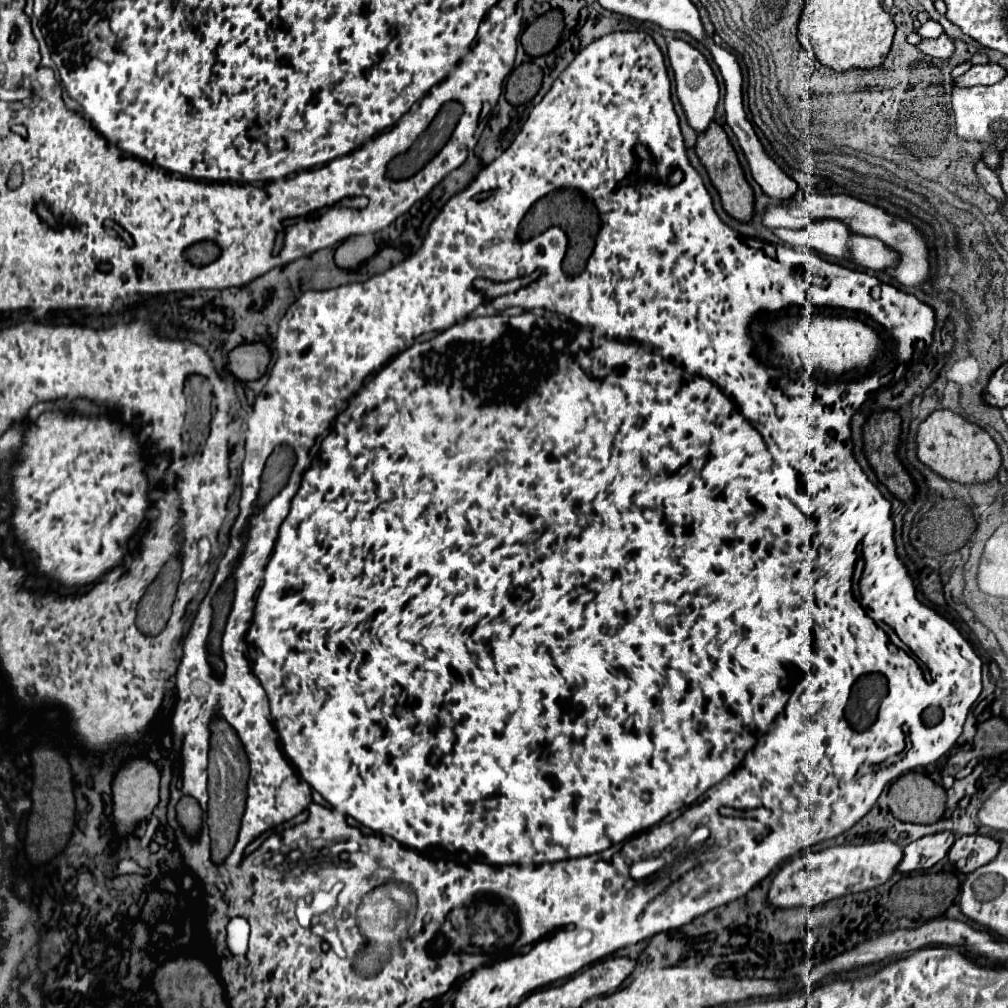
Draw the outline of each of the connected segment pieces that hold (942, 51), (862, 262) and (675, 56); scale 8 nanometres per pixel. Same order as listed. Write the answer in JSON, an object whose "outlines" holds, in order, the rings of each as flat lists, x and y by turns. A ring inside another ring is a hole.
{"outlines":[[[942,34,940,38,922,40,918,44,918,48,934,58,950,58,954,54,954,40,948,34]],[[850,234,848,260,870,270,888,270,900,262,900,254,896,250,890,250,890,246,880,244,878,238]],[[672,38,668,42,668,56,670,56,670,66,674,68,674,78,676,78,676,94,684,106,684,112,688,116,688,124,696,130,702,132,708,128,710,120,714,118,714,110,720,98,720,86,716,80,716,74,710,66,710,62,706,60,706,56,692,46,686,40,680,38]]]}

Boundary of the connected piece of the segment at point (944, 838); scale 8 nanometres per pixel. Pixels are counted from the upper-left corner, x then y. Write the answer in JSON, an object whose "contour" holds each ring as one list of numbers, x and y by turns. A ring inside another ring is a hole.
{"contour":[[936,832,918,838,916,842,908,844,904,848,904,860,900,862,900,872,912,872,912,870,928,870,936,862,940,862,950,846,954,844,958,836,954,832]]}

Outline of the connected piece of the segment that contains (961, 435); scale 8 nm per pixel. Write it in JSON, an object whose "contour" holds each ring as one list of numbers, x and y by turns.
{"contour":[[940,408,932,412,918,428,918,458,946,480,962,484,990,482,1002,468,1002,454,994,438,978,424,968,422,960,414]]}

